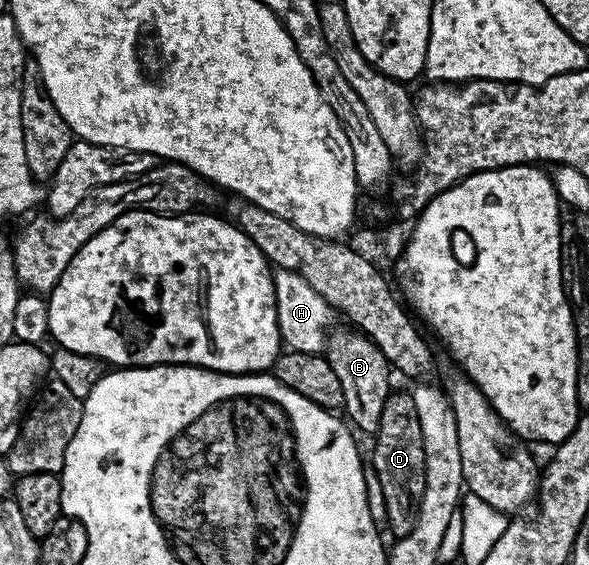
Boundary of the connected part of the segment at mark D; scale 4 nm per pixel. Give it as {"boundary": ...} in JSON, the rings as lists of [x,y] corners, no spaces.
{"boundary":[[[399,391],[392,392],[391,396],[387,398],[385,403],[385,411],[381,411],[381,423],[379,424],[379,430],[373,434],[373,441],[375,441],[375,450],[372,451],[371,457],[369,453],[369,465],[370,468],[375,470],[377,479],[381,479],[381,491],[385,491],[385,511],[387,512],[387,529],[390,532],[395,532],[396,538],[409,535],[409,531],[415,526],[415,515],[419,512],[419,504],[421,503],[421,495],[423,494],[423,488],[425,487],[425,443],[421,443],[421,422],[417,420],[417,406],[413,403],[410,392]]]}

